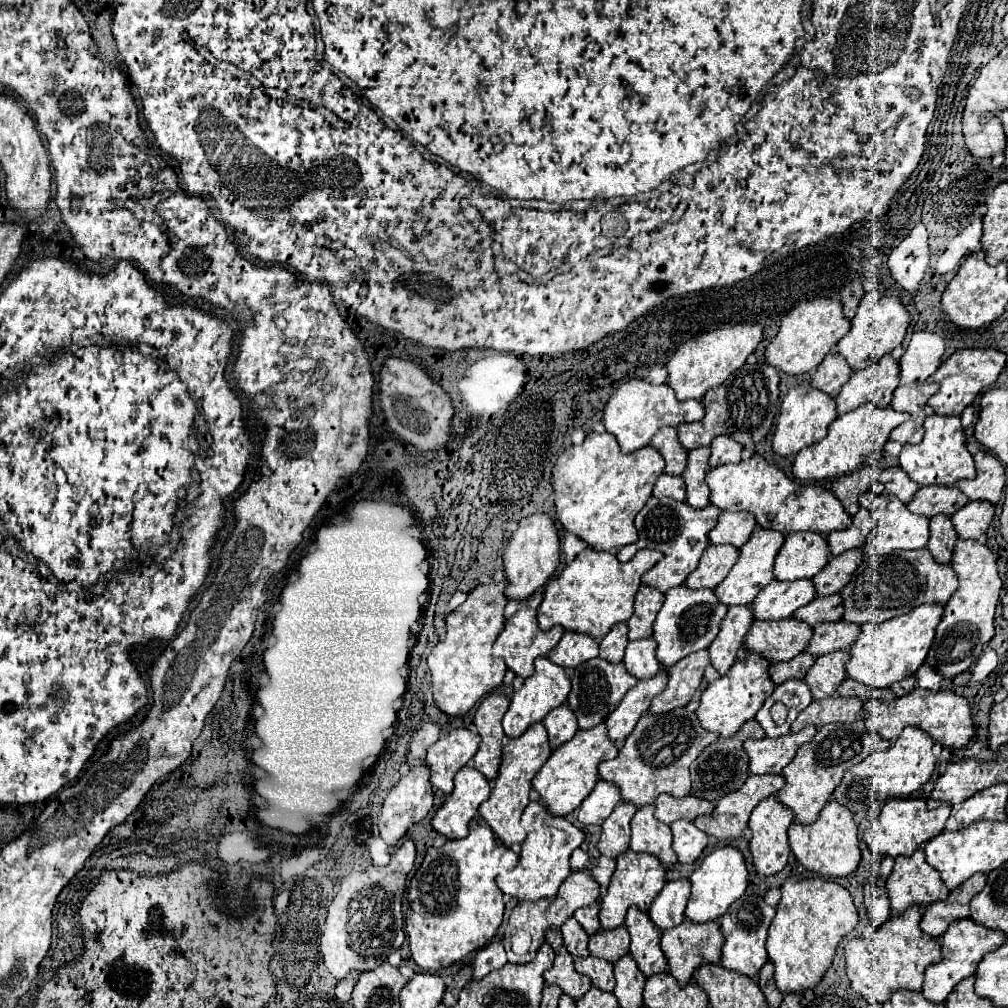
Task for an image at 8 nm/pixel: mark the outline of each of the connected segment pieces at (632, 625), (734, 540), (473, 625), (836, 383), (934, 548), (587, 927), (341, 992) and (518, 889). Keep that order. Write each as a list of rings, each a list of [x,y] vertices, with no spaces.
[[[641,586],[635,594],[635,604],[633,604],[633,616],[627,620],[629,628],[629,640],[641,640],[649,638],[653,634],[651,626],[657,616],[657,610],[663,606],[663,592],[657,588]]]
[[[721,512],[717,526],[713,530],[709,530],[707,538],[711,544],[731,544],[735,548],[741,548],[753,528],[757,526],[753,514],[747,512]]]
[[[507,582],[501,584],[485,584],[485,586],[477,586],[473,592],[469,592],[467,600],[447,616],[447,632],[445,638],[441,642],[437,642],[429,656],[427,656],[427,664],[431,670],[431,688],[433,688],[433,698],[435,704],[439,706],[441,712],[449,714],[449,716],[463,716],[465,712],[469,712],[483,696],[487,696],[491,690],[495,690],[501,682],[503,676],[507,672],[507,666],[501,658],[493,658],[491,656],[491,646],[497,640],[497,636],[503,630],[503,608],[507,606],[507,598],[503,594]]]
[[[827,354],[825,360],[819,364],[817,372],[811,376],[809,386],[829,394],[835,398],[841,390],[841,386],[851,378],[851,368],[847,366],[845,358],[841,354]]]
[[[943,514],[939,518],[931,518],[929,530],[931,530],[931,536],[929,536],[927,548],[929,548],[931,556],[935,558],[935,562],[949,564],[955,542],[957,542],[957,534],[951,526],[951,518],[943,518]]]
[[[593,904],[589,908],[583,908],[583,910],[577,910],[575,912],[575,920],[583,926],[583,930],[593,936],[597,930],[599,930],[599,918],[597,918],[597,912],[599,912],[599,906]]]
[[[351,972],[351,974],[347,974],[345,980],[341,980],[341,982],[335,986],[335,996],[337,996],[337,1000],[341,1000],[341,1002],[349,1002],[349,1000],[351,1000],[351,992],[353,992],[353,986],[357,984],[357,978],[359,978],[359,974]]]
[[[539,800],[531,802],[523,816],[521,816],[521,824],[527,830],[527,838],[521,844],[521,856],[519,856],[519,864],[505,872],[497,886],[501,892],[517,898],[517,900],[539,900],[539,898],[555,898],[559,886],[563,884],[563,878],[569,876],[569,856],[575,848],[581,846],[581,842],[585,840],[585,834],[575,828],[571,822],[567,822],[567,818],[555,818],[551,814],[545,814],[547,810],[543,810],[543,804]]]

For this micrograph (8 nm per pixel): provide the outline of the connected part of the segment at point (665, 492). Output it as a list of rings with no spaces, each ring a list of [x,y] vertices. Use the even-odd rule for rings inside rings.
[[[661,474],[653,486],[653,496],[661,498],[673,498],[673,500],[685,500],[685,482],[681,476],[669,476]]]

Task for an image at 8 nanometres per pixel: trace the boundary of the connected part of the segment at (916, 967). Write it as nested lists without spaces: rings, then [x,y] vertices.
[[[913,906],[911,910],[907,910],[907,914],[903,914],[901,918],[891,918],[889,922],[885,922],[869,940],[861,940],[861,938],[853,938],[847,948],[845,948],[845,972],[847,978],[851,982],[851,988],[861,994],[869,1004],[885,1004],[893,992],[897,990],[921,990],[923,984],[923,974],[925,968],[929,964],[937,964],[941,960],[941,946],[939,940],[927,936],[921,932],[919,922],[921,922],[921,914],[923,910],[919,910],[919,906]]]

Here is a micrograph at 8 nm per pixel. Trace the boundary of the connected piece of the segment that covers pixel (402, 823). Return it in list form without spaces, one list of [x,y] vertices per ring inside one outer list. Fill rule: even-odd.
[[[419,766],[415,770],[409,770],[409,774],[403,776],[395,788],[391,788],[391,792],[387,794],[387,798],[385,798],[383,806],[381,806],[381,816],[379,816],[381,838],[389,846],[397,846],[399,840],[407,834],[407,830],[415,822],[421,822],[429,814],[431,808],[433,808],[433,788],[429,784],[427,766]]]

